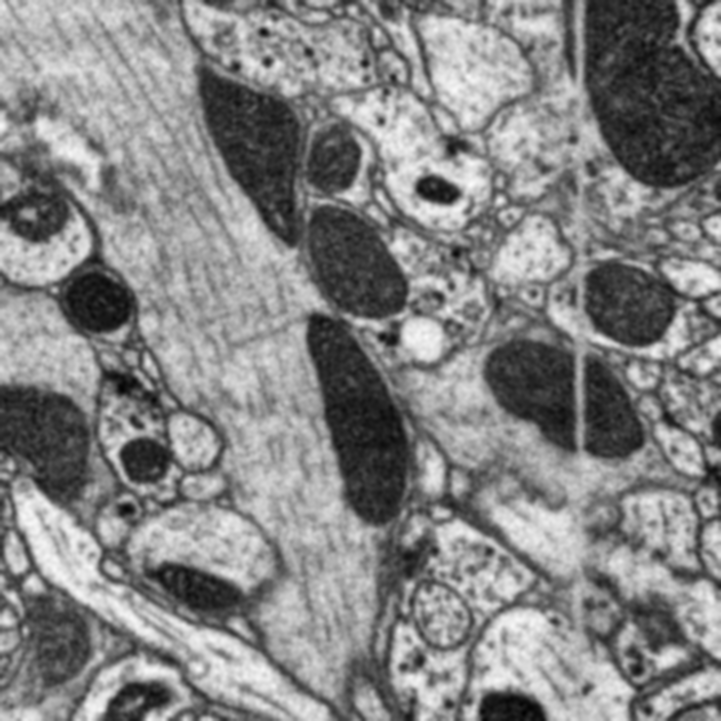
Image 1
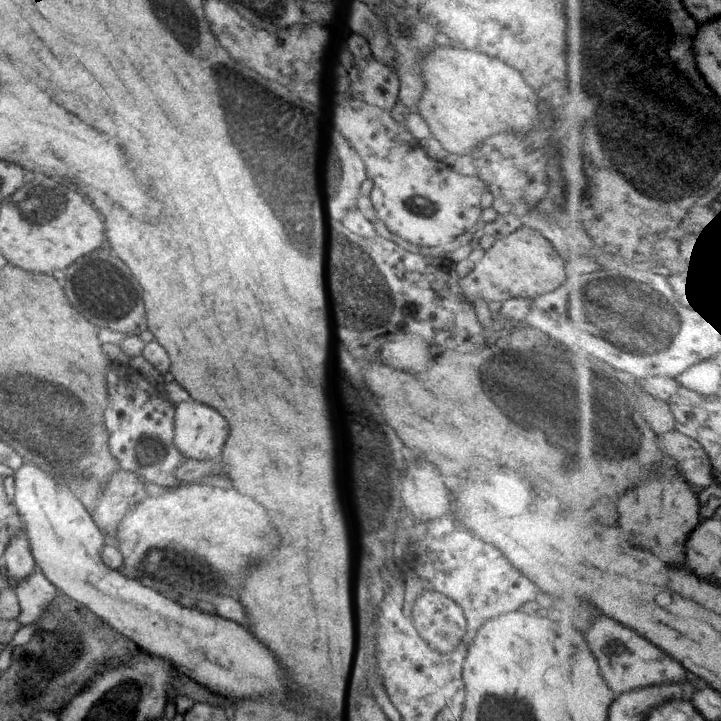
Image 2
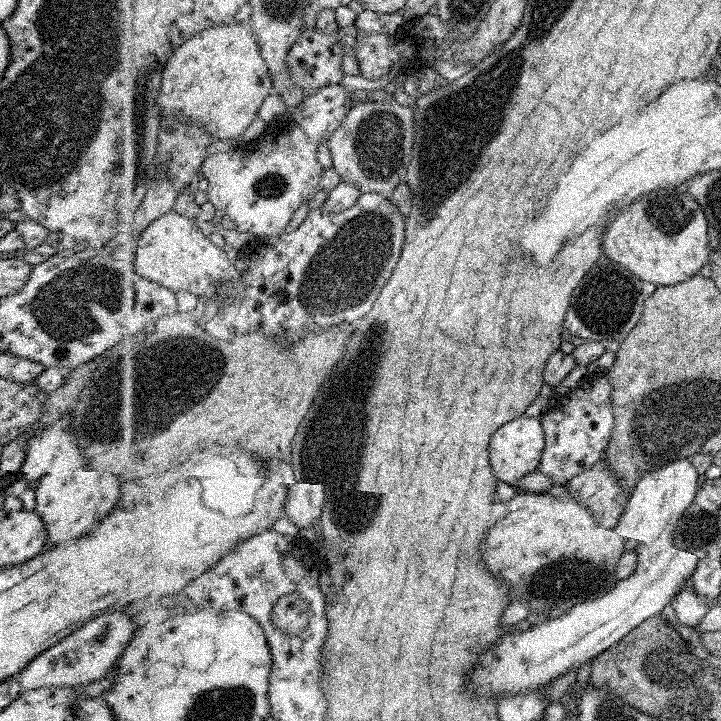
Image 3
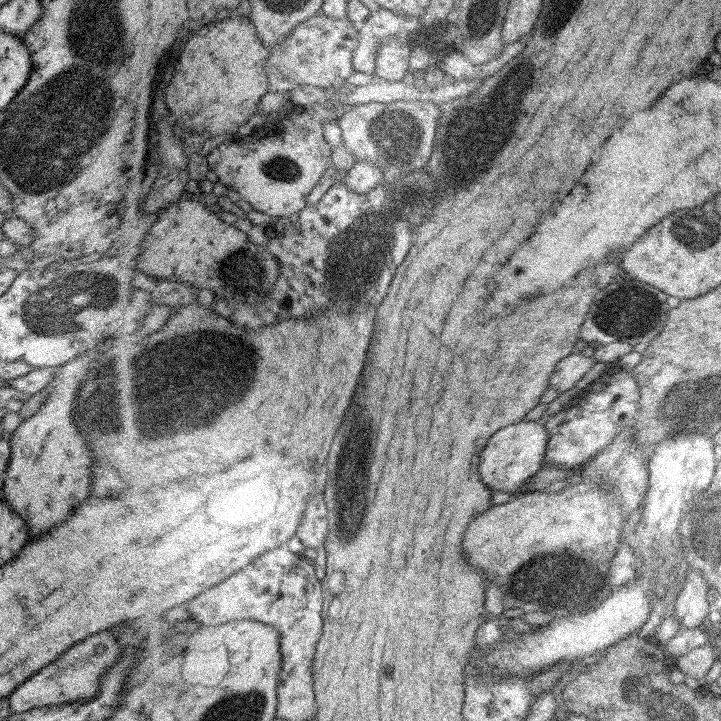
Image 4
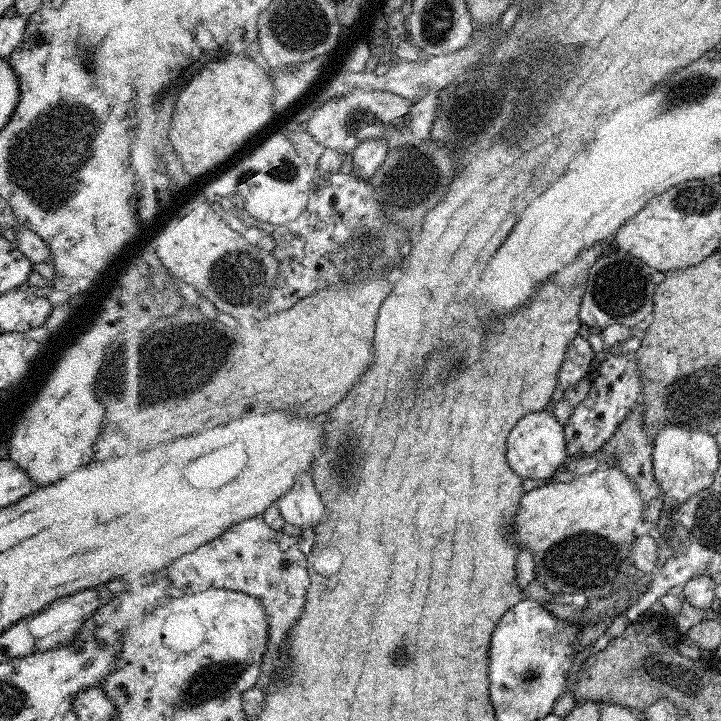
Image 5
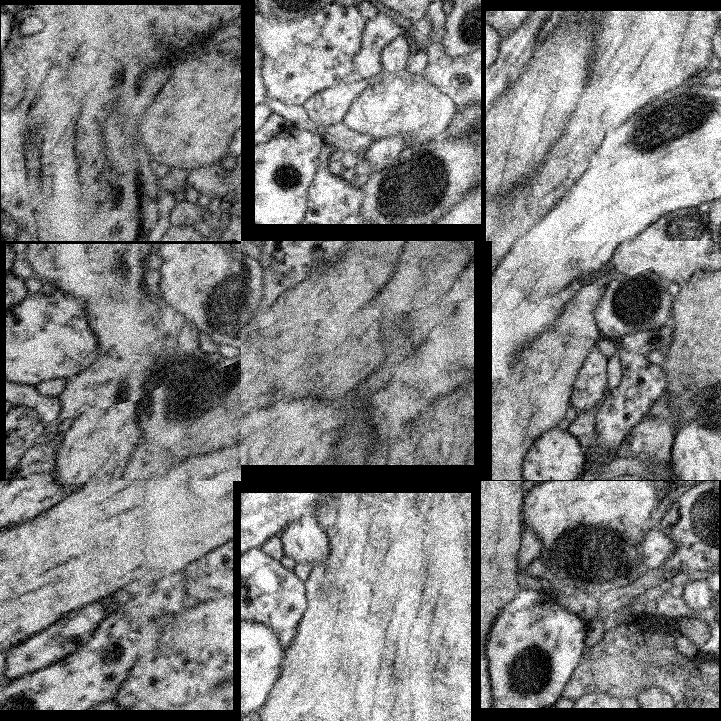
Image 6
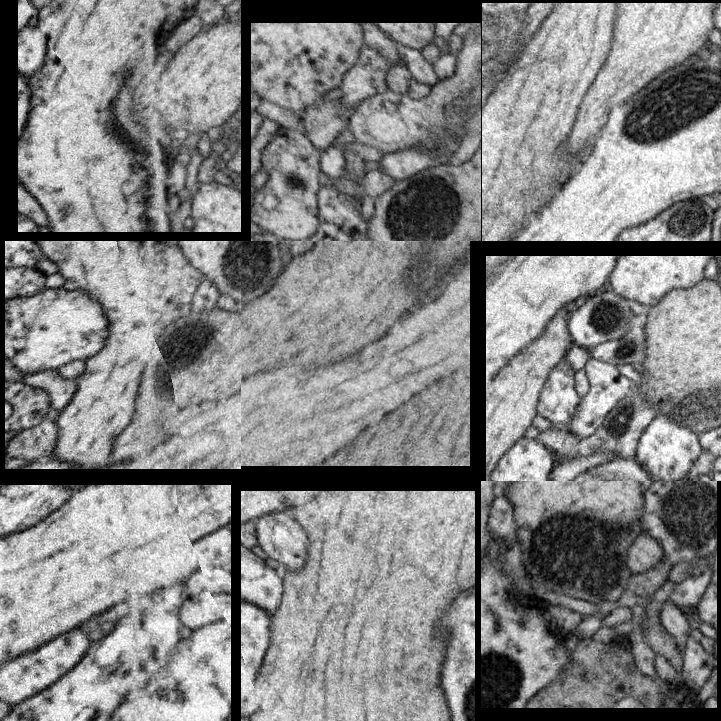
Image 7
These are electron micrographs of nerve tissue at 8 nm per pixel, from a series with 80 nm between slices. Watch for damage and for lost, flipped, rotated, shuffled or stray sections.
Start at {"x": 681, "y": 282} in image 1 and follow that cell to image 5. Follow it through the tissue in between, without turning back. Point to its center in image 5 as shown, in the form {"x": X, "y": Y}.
{"x": 15, "y": 312}

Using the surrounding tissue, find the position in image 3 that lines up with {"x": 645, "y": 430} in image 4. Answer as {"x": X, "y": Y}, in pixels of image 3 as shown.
{"x": 627, "y": 443}

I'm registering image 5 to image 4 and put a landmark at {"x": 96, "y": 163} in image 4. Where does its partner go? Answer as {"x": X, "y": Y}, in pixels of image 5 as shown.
{"x": 108, "y": 188}

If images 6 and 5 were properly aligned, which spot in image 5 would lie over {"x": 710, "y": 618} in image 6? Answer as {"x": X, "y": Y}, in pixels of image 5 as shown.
{"x": 711, "y": 625}

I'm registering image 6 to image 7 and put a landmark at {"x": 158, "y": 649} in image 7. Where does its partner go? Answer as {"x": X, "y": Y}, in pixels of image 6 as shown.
{"x": 170, "y": 625}

